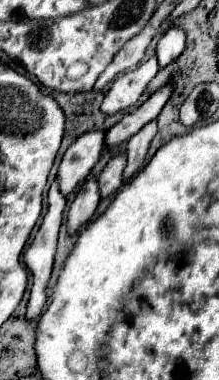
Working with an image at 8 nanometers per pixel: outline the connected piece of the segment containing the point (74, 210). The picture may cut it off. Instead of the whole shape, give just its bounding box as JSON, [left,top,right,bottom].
[67,177,101,233]

